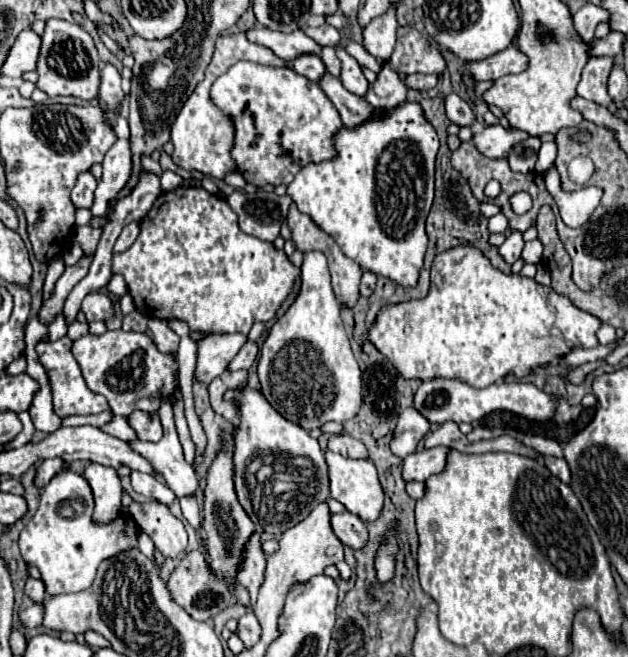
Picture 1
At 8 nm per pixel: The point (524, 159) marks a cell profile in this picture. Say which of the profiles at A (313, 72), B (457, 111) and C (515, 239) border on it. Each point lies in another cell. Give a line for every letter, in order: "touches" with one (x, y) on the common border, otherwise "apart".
A: apart
B: apart
C: apart

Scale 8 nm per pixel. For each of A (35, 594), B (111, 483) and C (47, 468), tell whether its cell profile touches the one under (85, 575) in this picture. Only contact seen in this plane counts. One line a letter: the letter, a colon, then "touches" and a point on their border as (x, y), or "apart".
A: touches (44, 586)
B: touches (94, 505)
C: touches (51, 478)

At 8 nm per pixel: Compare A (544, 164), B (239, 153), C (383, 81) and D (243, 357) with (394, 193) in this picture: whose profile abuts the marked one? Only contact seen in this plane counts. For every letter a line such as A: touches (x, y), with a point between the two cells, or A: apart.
A: apart
B: touches (322, 160)
C: touches (390, 108)
D: apart

